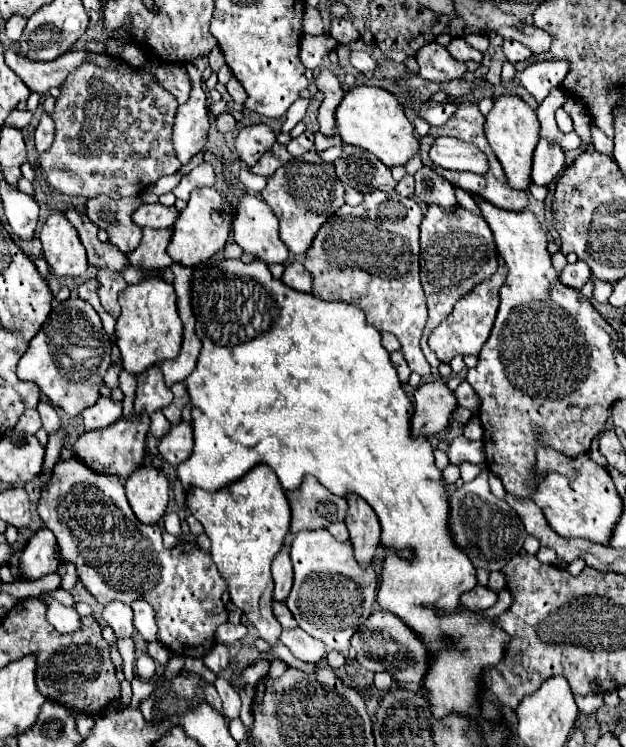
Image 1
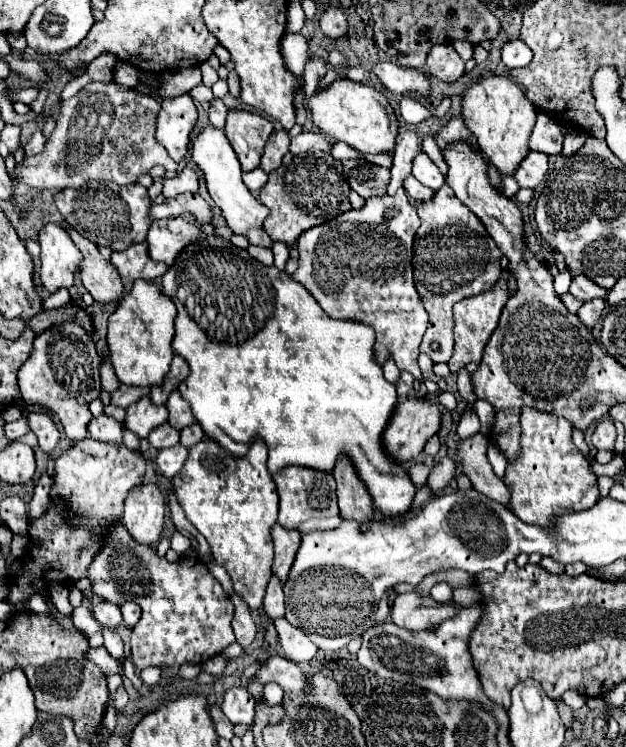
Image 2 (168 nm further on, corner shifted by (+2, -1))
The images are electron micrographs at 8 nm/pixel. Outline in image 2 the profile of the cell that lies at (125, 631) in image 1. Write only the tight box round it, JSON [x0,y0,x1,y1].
[92,601,122,629]

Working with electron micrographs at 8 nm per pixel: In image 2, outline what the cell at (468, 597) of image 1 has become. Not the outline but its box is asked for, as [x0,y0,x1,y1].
[392,593,462,629]

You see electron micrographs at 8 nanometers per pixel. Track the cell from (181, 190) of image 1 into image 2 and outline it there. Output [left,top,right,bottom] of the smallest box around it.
[164,167,198,197]

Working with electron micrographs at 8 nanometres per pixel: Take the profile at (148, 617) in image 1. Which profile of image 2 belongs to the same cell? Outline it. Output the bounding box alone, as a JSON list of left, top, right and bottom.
[120,603,140,629]

